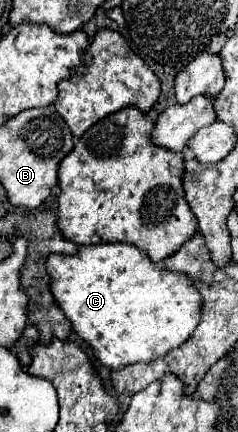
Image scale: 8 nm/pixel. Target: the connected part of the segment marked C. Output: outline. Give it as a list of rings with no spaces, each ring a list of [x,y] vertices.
[[[130,244],[82,246],[74,256],[50,254],[46,258],[46,272],[50,276],[50,292],[74,332],[92,348],[96,360],[110,370],[166,356],[184,344],[200,322],[200,292],[196,292],[192,280],[176,272],[158,270],[142,250]]]

